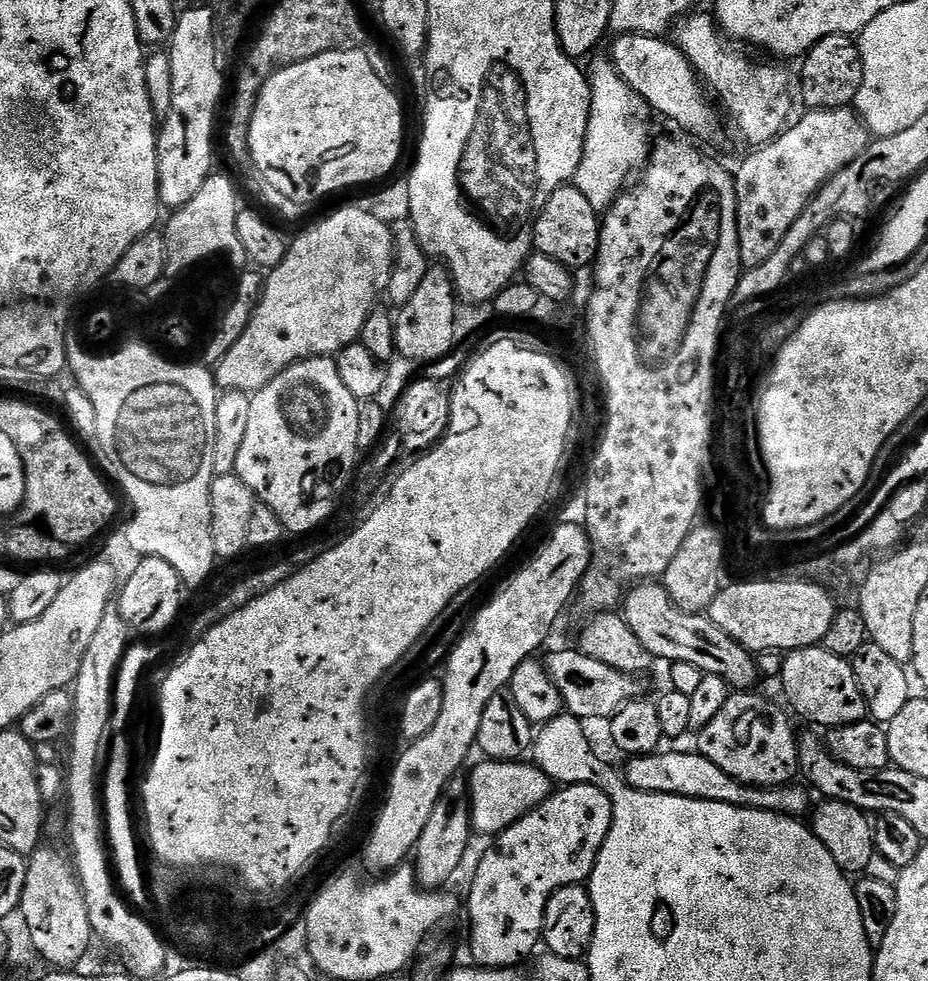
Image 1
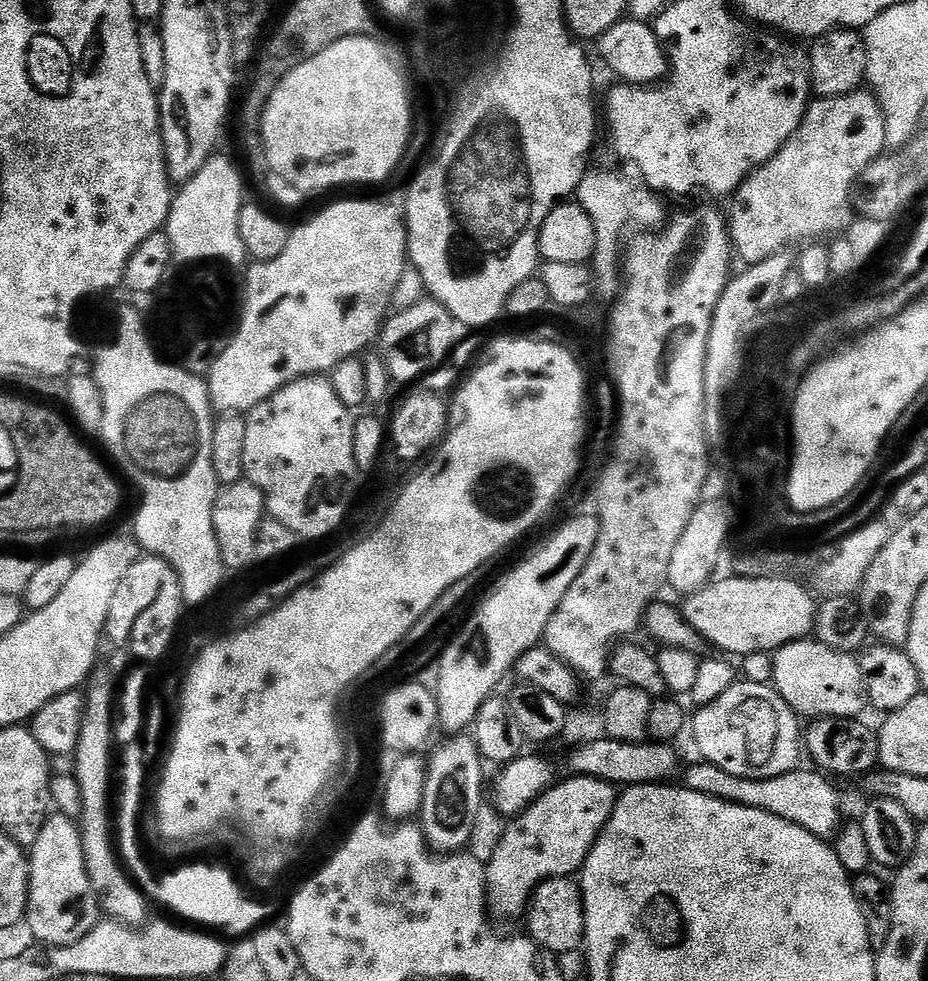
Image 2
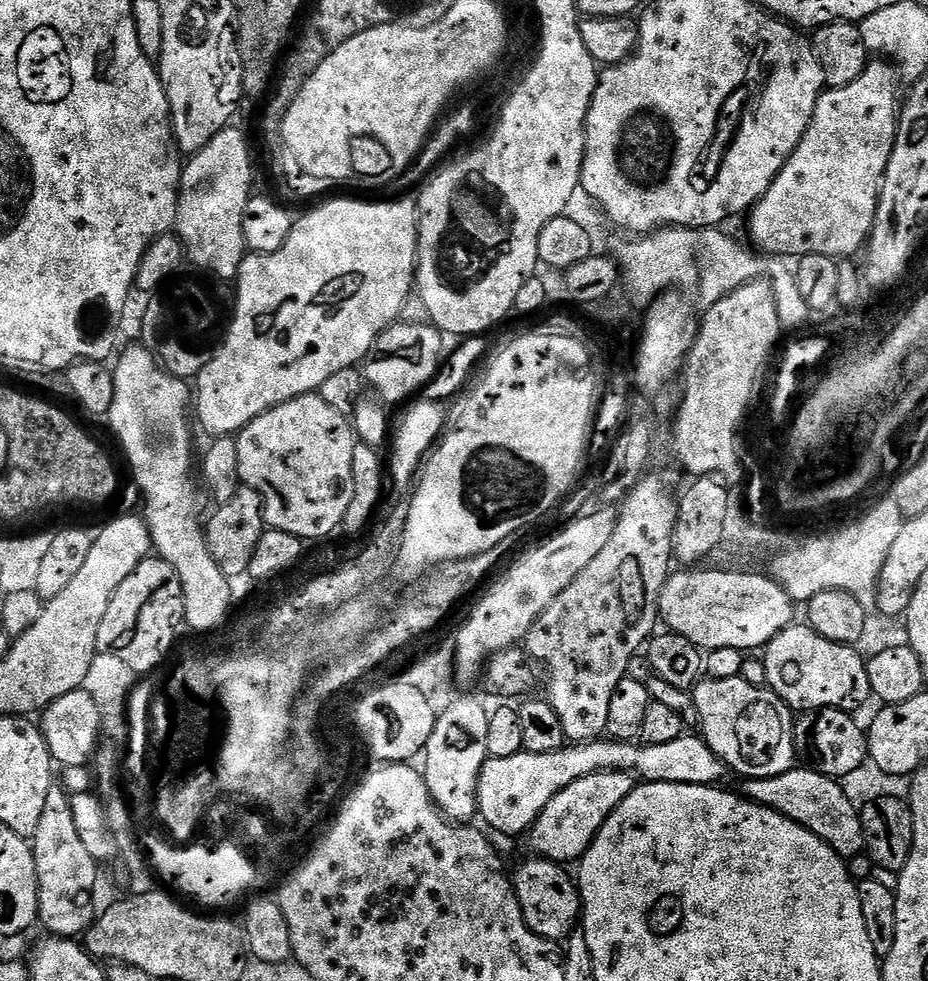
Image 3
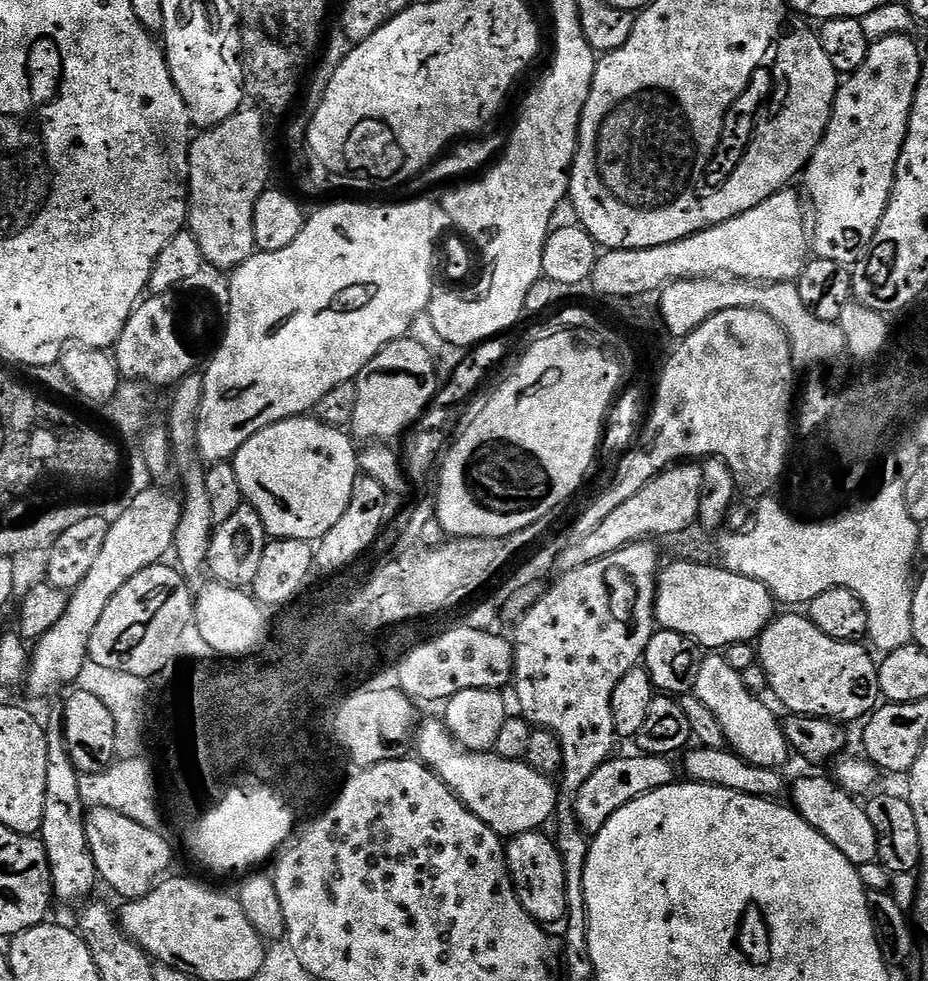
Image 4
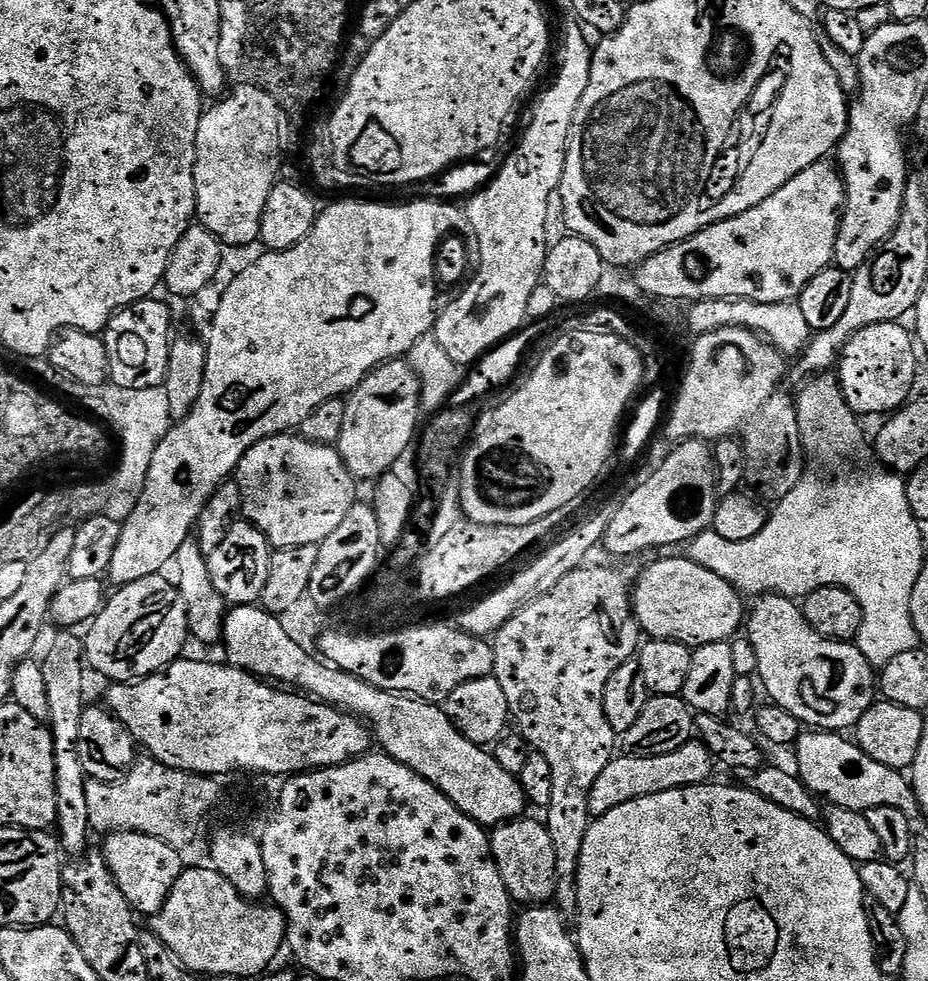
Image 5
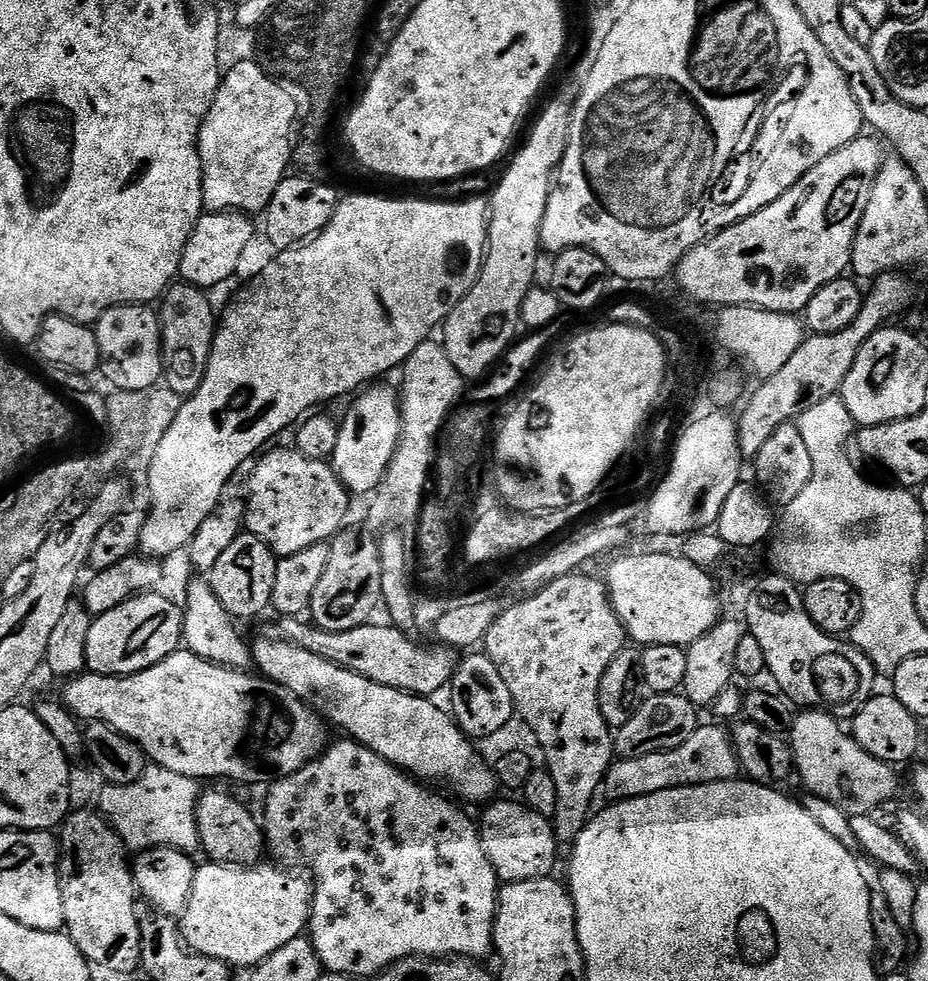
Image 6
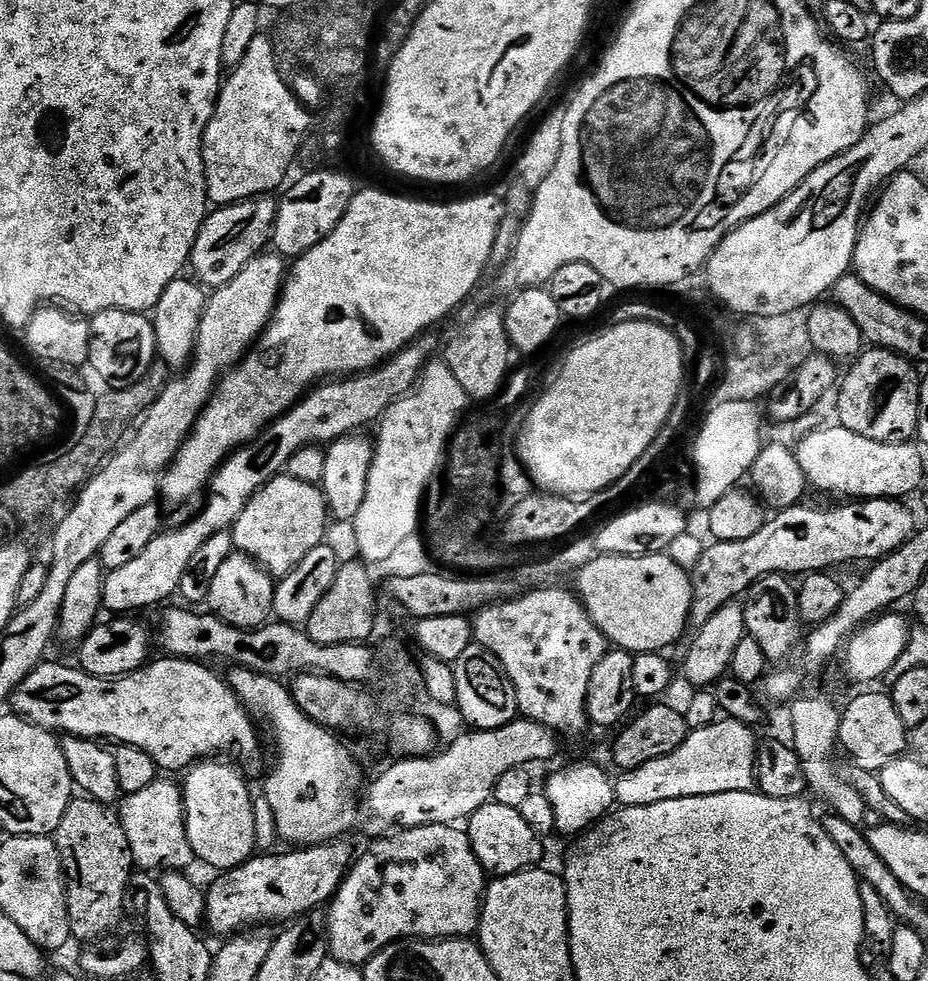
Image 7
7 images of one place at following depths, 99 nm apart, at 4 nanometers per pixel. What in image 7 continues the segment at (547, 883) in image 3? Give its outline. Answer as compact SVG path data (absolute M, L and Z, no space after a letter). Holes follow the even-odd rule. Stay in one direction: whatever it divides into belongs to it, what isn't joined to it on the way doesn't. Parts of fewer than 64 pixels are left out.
M497 802L481 806L466 820L466 831L470 846L489 877L509 876L537 867L544 856L545 841L530 826L519 807Z

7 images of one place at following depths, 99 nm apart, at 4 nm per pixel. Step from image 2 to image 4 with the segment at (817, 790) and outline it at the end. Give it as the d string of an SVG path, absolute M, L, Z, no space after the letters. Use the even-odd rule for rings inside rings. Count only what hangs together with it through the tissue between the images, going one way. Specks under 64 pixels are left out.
M814 776L812 778L800 778L792 786L790 786L790 792L792 788L792 800L791 805L799 813L805 822L818 830L820 834L827 838L829 842L834 846L839 853L842 853L844 857L851 864L856 867L860 865L866 865L873 863L876 860L877 854L877 839L874 836L874 826L870 823L870 818L867 811L863 808L862 804L853 795L847 793L842 787L838 785L833 779L826 779L820 776Z

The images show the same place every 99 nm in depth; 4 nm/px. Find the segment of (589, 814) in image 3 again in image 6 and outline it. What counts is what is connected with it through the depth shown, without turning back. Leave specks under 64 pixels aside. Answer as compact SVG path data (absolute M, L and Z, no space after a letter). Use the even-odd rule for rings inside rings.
M698 726L682 746L658 754L646 754L629 760L617 759L600 783L605 801L619 802L649 796L671 788L691 788L693 784L716 784L719 780L734 780L738 776L738 761L732 749L732 738L720 728Z

